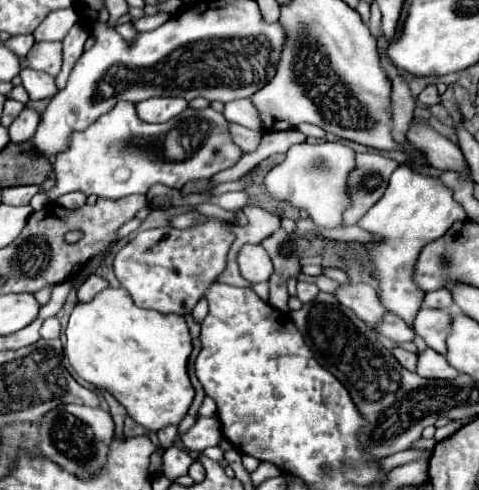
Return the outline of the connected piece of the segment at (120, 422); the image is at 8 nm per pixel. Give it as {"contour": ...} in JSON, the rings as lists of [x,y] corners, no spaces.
{"contour":[[[99,389],[104,395],[108,406],[110,407],[110,414],[112,415],[115,424],[115,436],[117,438],[124,438],[124,420],[127,416],[126,409],[111,395],[109,392]]]}

